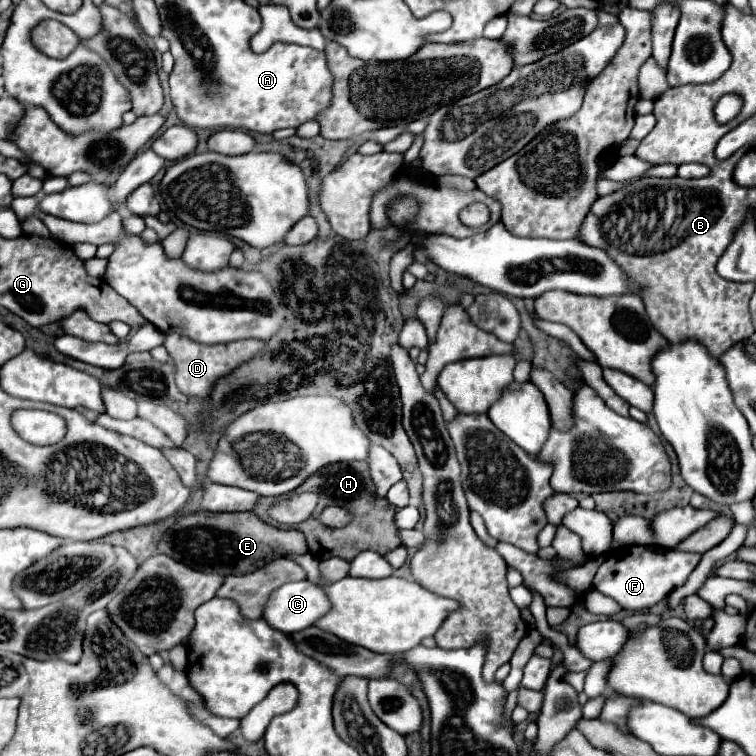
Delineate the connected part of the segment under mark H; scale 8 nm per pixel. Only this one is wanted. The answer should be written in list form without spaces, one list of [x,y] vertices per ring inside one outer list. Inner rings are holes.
[[[354,461],[354,463],[334,463],[328,465],[324,469],[320,469],[318,473],[314,473],[306,483],[300,485],[302,491],[316,491],[320,501],[316,511],[302,523],[292,525],[294,529],[302,531],[306,535],[310,553],[316,559],[328,559],[328,557],[340,557],[340,559],[348,559],[352,561],[360,551],[364,549],[374,549],[380,555],[386,555],[388,551],[400,547],[400,535],[398,535],[398,527],[394,523],[394,513],[396,509],[384,499],[378,497],[374,491],[374,483],[370,479],[370,471],[368,471],[368,463],[364,461]],[[328,505],[340,505],[346,507],[354,519],[350,525],[346,525],[344,529],[330,529],[326,525],[320,523],[320,511]]]

